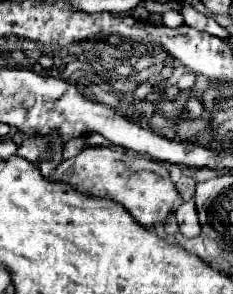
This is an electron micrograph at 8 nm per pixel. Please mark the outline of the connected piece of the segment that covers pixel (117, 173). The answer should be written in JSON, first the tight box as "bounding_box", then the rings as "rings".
{"bounding_box":[51,146,179,228],"rings":[[[87,146],[75,158],[63,160],[51,180],[65,182],[77,192],[93,198],[107,198],[131,212],[131,216],[145,228],[155,228],[155,222],[165,222],[175,214],[179,192],[169,176],[151,170],[131,170],[125,160],[115,158],[115,150],[109,146]]]}

